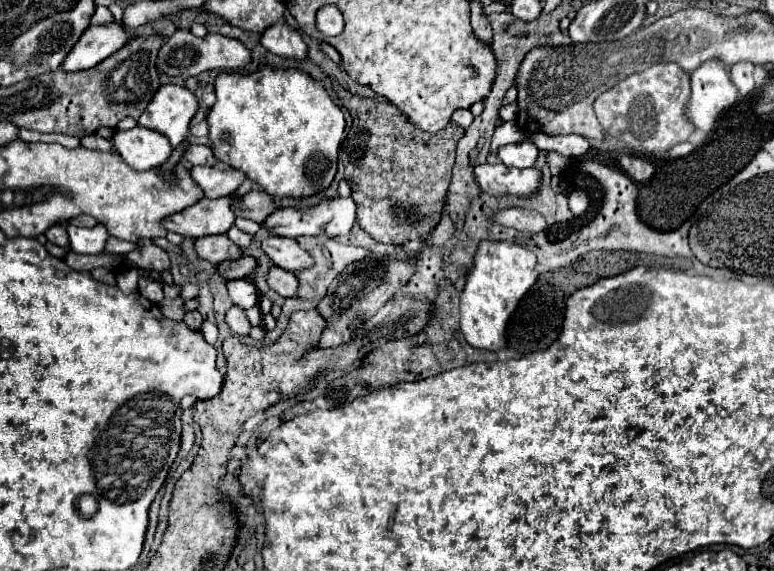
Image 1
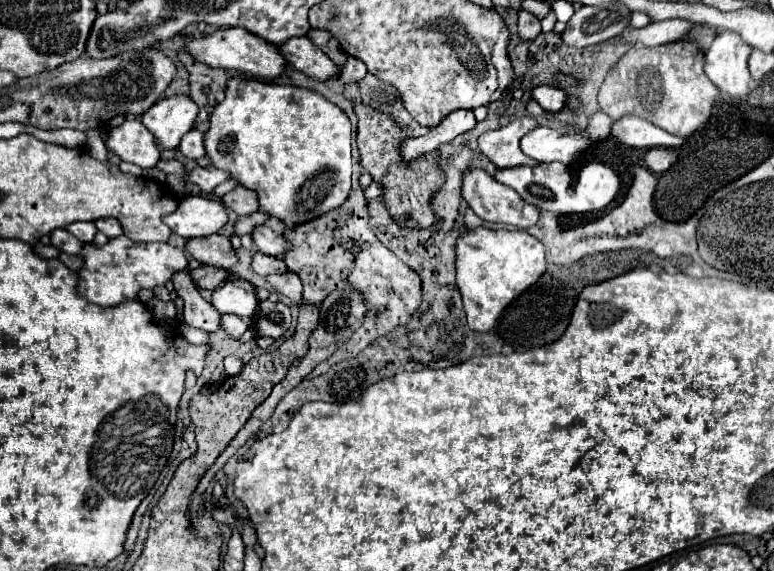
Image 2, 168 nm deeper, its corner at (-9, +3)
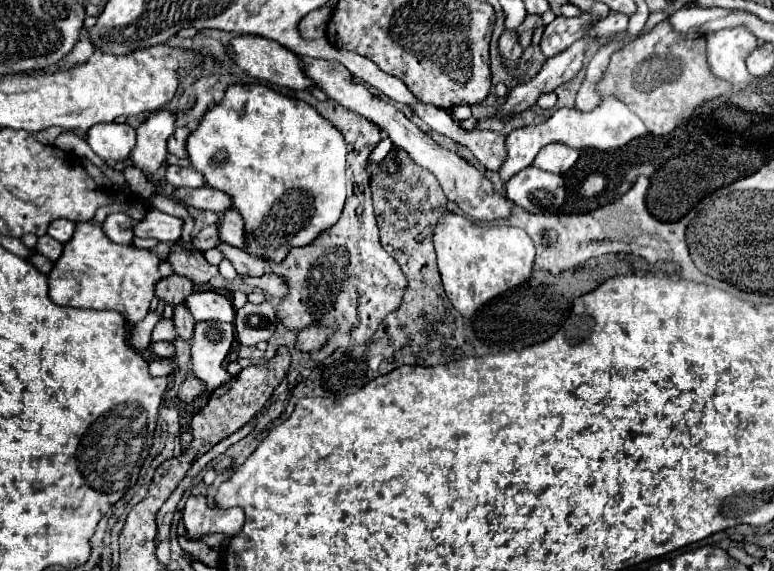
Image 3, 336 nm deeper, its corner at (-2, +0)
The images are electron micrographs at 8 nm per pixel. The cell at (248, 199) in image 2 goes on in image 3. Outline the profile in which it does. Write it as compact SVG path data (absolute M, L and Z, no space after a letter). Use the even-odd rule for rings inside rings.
M198 187L198 189L176 189L174 199L178 199L184 205L194 205L196 209L210 209L216 213L224 213L228 209L232 209L232 199L212 187Z

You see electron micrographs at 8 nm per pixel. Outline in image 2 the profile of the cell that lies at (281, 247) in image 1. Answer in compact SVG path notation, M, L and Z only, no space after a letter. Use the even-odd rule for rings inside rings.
M261 224L261 226L255 226L253 232L251 232L251 238L253 238L253 248L257 252L263 252L263 254L269 254L269 256L279 256L283 258L283 254L291 248L287 244L287 240L283 238L283 234L277 234L273 228L269 228L267 224Z

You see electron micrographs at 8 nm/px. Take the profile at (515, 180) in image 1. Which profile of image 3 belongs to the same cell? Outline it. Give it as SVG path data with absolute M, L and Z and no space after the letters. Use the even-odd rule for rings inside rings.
M526 167L512 175L504 189L514 205L530 213L556 213L566 201L564 179L534 167Z

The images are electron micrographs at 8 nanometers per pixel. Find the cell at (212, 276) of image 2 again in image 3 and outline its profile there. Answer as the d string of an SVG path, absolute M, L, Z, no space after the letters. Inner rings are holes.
M180 275L164 277L156 285L156 295L160 299L164 299L168 305L182 303L192 291L194 291L194 283L190 279L186 279L186 277L180 277Z

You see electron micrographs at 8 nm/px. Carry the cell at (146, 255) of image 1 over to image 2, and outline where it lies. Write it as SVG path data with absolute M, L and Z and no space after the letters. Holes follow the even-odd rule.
M183 270L179 274L173 276L173 286L177 290L177 294L183 298L185 302L185 312L183 312L183 320L189 326L201 328L205 332L215 332L219 330L219 320L221 314L217 314L217 310L211 306L211 302L207 302L201 294L199 288L191 282L189 274Z

